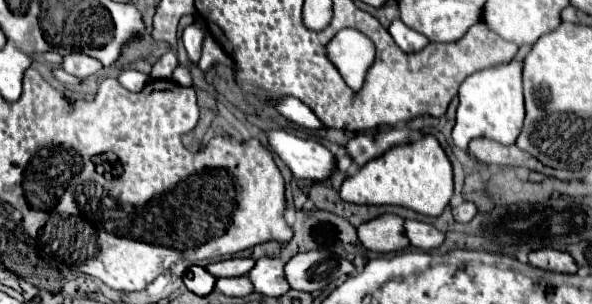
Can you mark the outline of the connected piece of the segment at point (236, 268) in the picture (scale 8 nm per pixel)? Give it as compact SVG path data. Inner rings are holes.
M235 257L235 259L225 259L225 261L217 261L217 263L209 263L207 265L207 271L213 275L213 277L241 277L241 275L247 275L255 265L255 259L241 259L241 257Z

